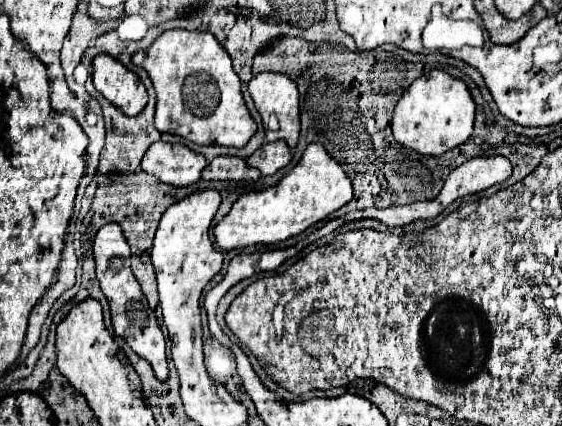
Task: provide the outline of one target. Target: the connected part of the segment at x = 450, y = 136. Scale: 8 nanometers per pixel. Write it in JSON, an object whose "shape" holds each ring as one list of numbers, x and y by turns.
{"shape":[[433,69,411,83,395,105,391,129,397,143,407,149,413,149,421,155,439,157,445,151,451,151,457,145,463,145,473,131,475,103,467,85,459,79,453,79,445,71]]}

